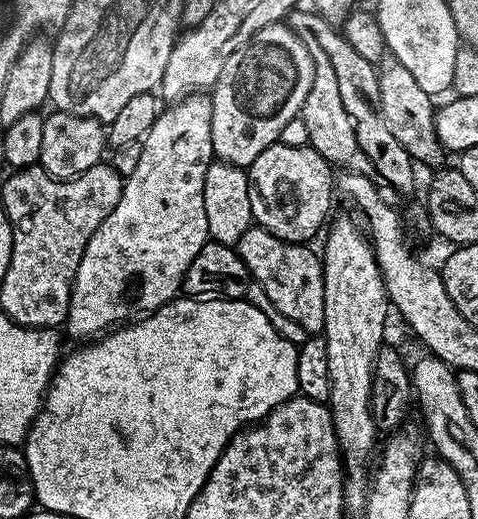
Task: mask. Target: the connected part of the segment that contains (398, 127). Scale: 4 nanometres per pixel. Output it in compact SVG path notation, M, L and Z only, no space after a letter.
M393 57L383 58L377 64L378 73L378 112L384 117L384 125L388 125L388 133L400 141L400 145L410 154L415 164L427 163L430 169L438 169L443 166L444 148L438 139L434 128L434 117L436 114L435 100L420 84L412 78L412 73L400 65L400 61Z

